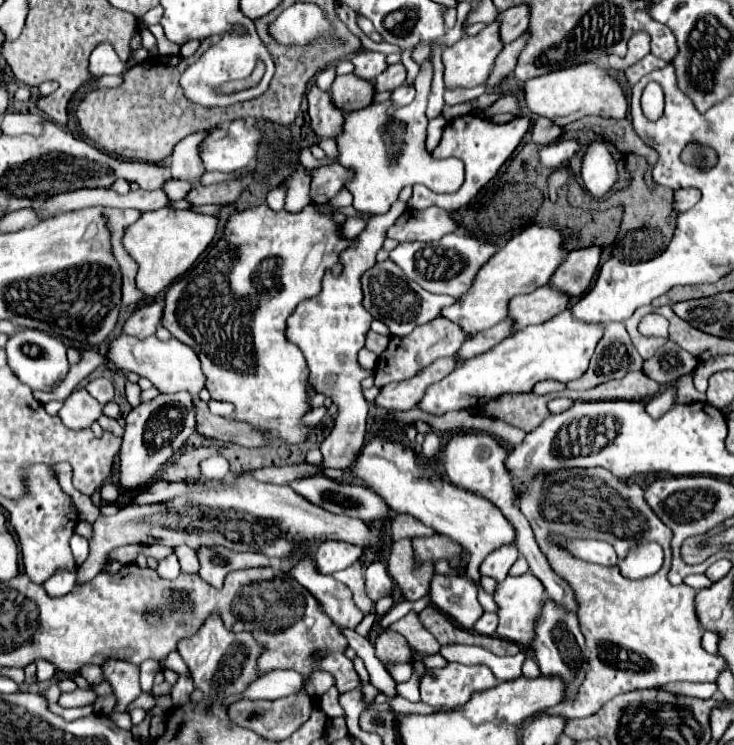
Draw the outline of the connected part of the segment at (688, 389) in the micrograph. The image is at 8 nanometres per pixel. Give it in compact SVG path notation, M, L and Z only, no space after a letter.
M686 375L686 377L678 379L676 383L678 383L678 399L676 399L678 403L694 403L694 401L706 401L706 397L694 389L690 375Z

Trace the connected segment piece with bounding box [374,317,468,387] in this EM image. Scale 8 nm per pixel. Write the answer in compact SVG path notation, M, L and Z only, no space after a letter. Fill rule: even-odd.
M438 317L418 329L412 331L412 335L406 335L406 337L390 337L390 345L388 349L380 355L378 359L378 365L376 365L376 375L374 375L374 385L376 387L384 387L392 381L402 381L402 379L410 379L414 377L420 369L428 367L430 363L434 363L436 359L442 359L442 357L450 357L454 355L462 343L466 341L468 333L456 325L454 321L448 321L446 317Z

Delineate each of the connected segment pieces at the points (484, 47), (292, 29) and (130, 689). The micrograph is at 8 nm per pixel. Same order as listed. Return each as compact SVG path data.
M494 21L490 23L486 29L482 29L478 35L474 37L462 37L460 41L456 41L454 45L446 47L442 51L442 61L444 61L444 83L446 87L476 87L476 85L484 85L490 77L490 71L494 67L494 61L498 57L498 53L502 51L504 43L500 39L500 23Z
M294 3L270 25L272 37L286 45L306 45L324 29L328 29L324 13L312 3Z
M108 659L100 667L104 673L104 681L110 683L112 693L116 697L114 713L124 712L128 703L134 701L142 693L138 667L126 663L126 661L116 661L116 659Z

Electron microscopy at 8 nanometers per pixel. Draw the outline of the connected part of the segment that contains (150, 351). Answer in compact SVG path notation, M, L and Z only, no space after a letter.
M120 335L108 351L108 359L116 363L122 371L134 371L140 377L146 377L152 381L152 385L162 391L162 393L176 393L176 391L190 391L192 395L198 395L200 389L204 387L202 383L202 369L200 369L200 359L196 353L180 343L178 339L170 341L160 341L158 337L148 337L146 341L138 341L136 337L130 335Z

